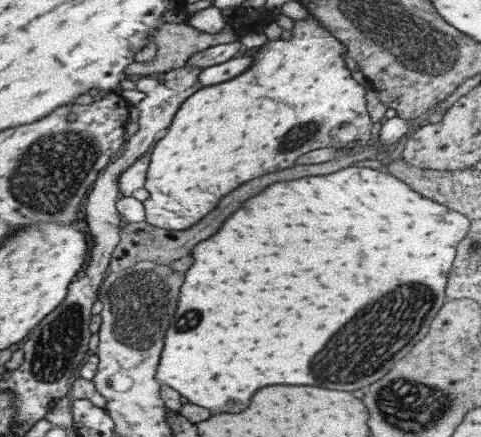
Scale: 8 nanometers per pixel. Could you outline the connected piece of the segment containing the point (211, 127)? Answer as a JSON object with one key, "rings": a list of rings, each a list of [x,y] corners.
{"rings":[[[314,18],[293,21],[292,29],[289,32],[290,38],[288,40],[283,40],[281,37],[276,38],[276,40],[268,39],[266,44],[262,44],[260,48],[257,48],[258,50],[252,54],[252,64],[240,76],[234,76],[232,80],[222,82],[222,84],[214,84],[214,86],[206,86],[202,90],[196,90],[192,96],[188,96],[184,100],[184,104],[180,104],[180,108],[176,109],[170,126],[166,128],[166,134],[155,141],[150,156],[148,156],[150,158],[147,164],[148,172],[146,172],[146,180],[143,184],[144,190],[148,192],[148,198],[141,202],[145,214],[144,222],[171,231],[186,230],[192,224],[196,224],[208,210],[212,210],[216,206],[216,198],[222,198],[224,194],[228,194],[230,190],[238,188],[240,184],[244,184],[244,182],[248,182],[252,178],[258,178],[262,174],[276,172],[276,170],[292,166],[292,160],[296,160],[300,154],[304,154],[308,150],[314,150],[314,148],[320,148],[320,142],[314,142],[312,138],[316,138],[320,134],[335,132],[340,126],[348,125],[354,128],[356,135],[354,136],[355,139],[350,143],[351,146],[364,146],[366,144],[366,141],[370,138],[373,123],[366,112],[364,103],[365,90],[362,85],[356,83],[350,77],[351,72],[347,67],[349,59],[347,59],[344,52],[344,45]]]}

